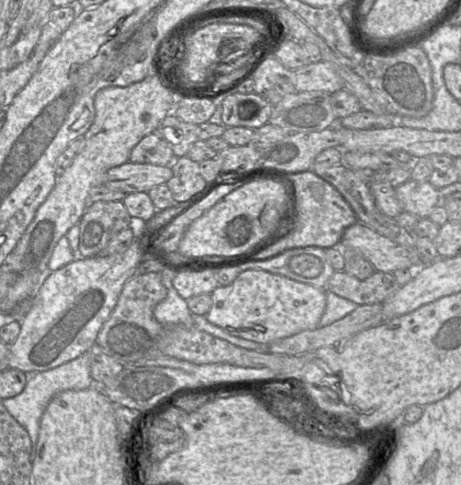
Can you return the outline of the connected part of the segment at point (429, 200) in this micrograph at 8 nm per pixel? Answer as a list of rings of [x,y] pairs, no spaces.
[[[410,179],[396,187],[395,191],[402,210],[419,218],[429,217],[439,204],[439,189],[429,181],[418,182]]]

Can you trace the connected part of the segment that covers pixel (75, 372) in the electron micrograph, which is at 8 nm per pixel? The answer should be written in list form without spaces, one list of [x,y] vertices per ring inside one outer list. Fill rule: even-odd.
[[[87,353],[47,371],[41,371],[28,378],[23,391],[14,397],[1,399],[4,407],[13,418],[28,432],[31,440],[30,461],[36,454],[40,420],[50,400],[65,390],[85,390],[95,386],[90,373],[90,359]]]

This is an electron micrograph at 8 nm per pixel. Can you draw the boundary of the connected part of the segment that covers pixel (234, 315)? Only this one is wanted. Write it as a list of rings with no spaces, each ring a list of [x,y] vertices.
[[[246,270],[239,274],[230,285],[218,286],[210,294],[212,305],[205,317],[210,323],[232,335],[268,345],[275,340],[298,334],[301,331],[318,328],[326,308],[326,293],[327,286],[321,289],[279,274],[262,270]]]

